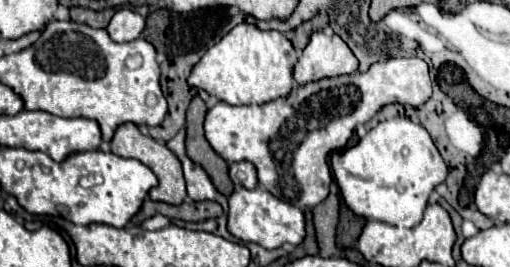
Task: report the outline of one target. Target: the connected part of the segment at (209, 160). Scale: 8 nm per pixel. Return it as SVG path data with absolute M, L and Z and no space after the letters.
M195 96L187 108L187 156L211 176L211 182L223 196L229 196L233 192L233 182L227 174L229 164L209 146L209 142L203 136L205 114L205 102L199 96Z

